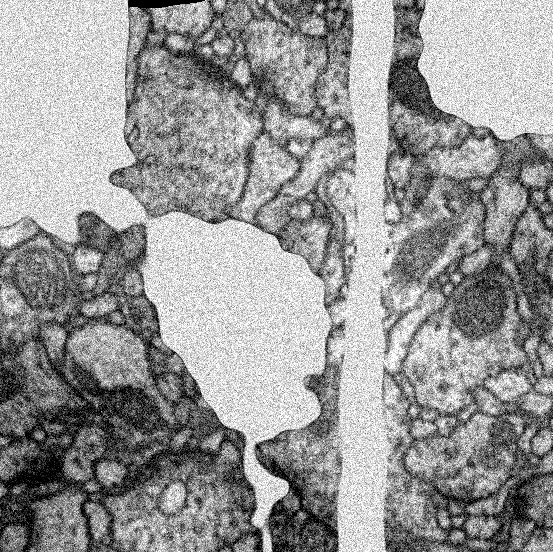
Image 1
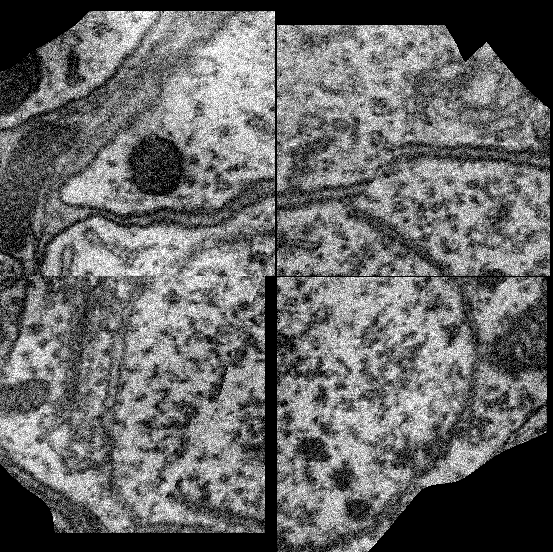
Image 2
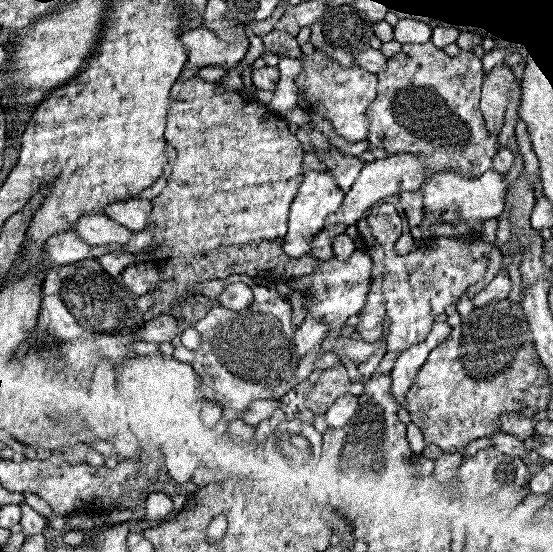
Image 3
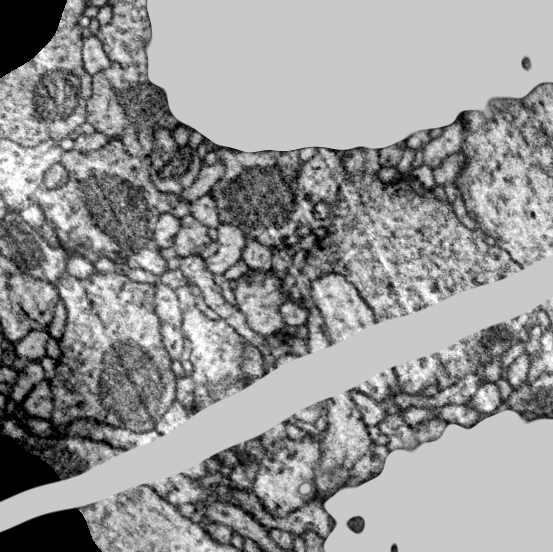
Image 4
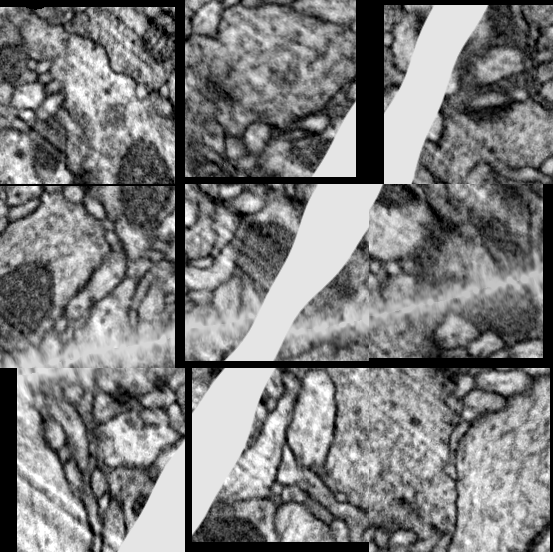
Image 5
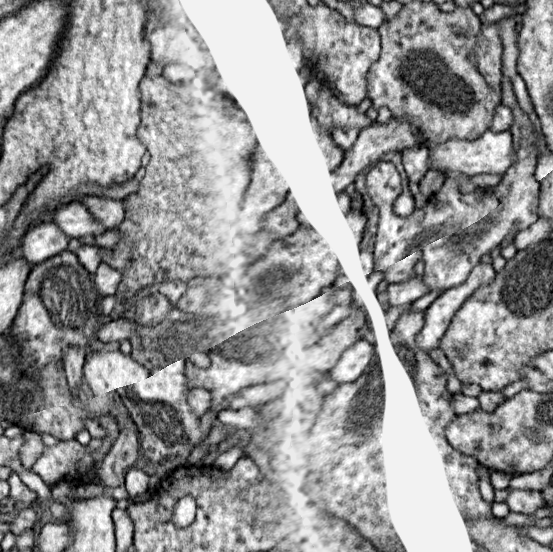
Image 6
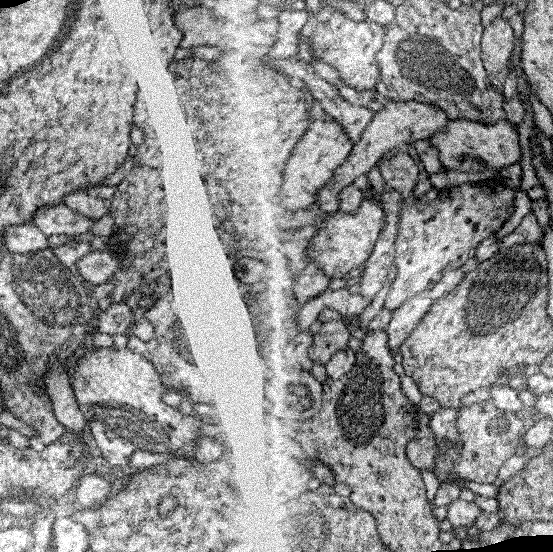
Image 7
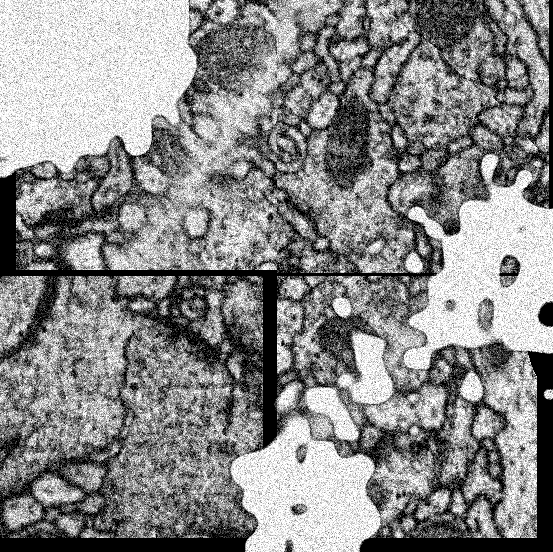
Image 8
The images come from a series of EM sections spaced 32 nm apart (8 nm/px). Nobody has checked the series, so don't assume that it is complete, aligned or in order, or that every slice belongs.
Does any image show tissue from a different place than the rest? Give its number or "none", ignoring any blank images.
2

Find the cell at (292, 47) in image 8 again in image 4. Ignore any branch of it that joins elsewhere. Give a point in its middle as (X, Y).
(257, 256)

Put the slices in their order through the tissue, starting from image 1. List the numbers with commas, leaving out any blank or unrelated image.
1, 6, 8, 3, 7, 5, 4

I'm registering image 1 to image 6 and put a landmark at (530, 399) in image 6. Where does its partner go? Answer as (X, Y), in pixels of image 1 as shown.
(485, 422)

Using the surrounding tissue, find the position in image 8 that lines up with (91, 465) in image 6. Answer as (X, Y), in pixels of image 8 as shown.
(77, 202)

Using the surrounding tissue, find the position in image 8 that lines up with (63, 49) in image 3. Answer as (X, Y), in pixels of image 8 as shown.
(16, 311)

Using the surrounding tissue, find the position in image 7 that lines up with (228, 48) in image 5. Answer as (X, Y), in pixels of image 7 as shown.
(217, 527)

